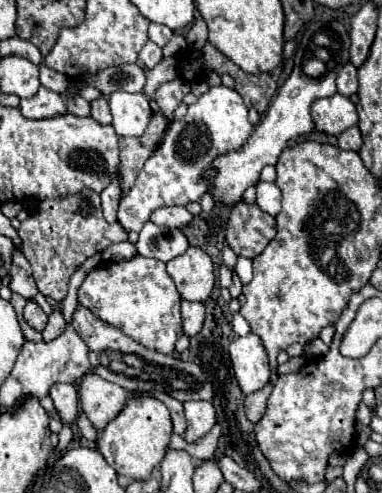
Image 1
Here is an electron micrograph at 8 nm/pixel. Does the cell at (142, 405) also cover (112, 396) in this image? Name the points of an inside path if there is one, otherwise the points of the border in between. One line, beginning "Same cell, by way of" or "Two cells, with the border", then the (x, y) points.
Two cells, with the border (98, 433), (101, 433), (104, 427), (113, 418), (116, 418), (116, 415), (119, 415), (119, 412), (125, 407), (129, 396)

